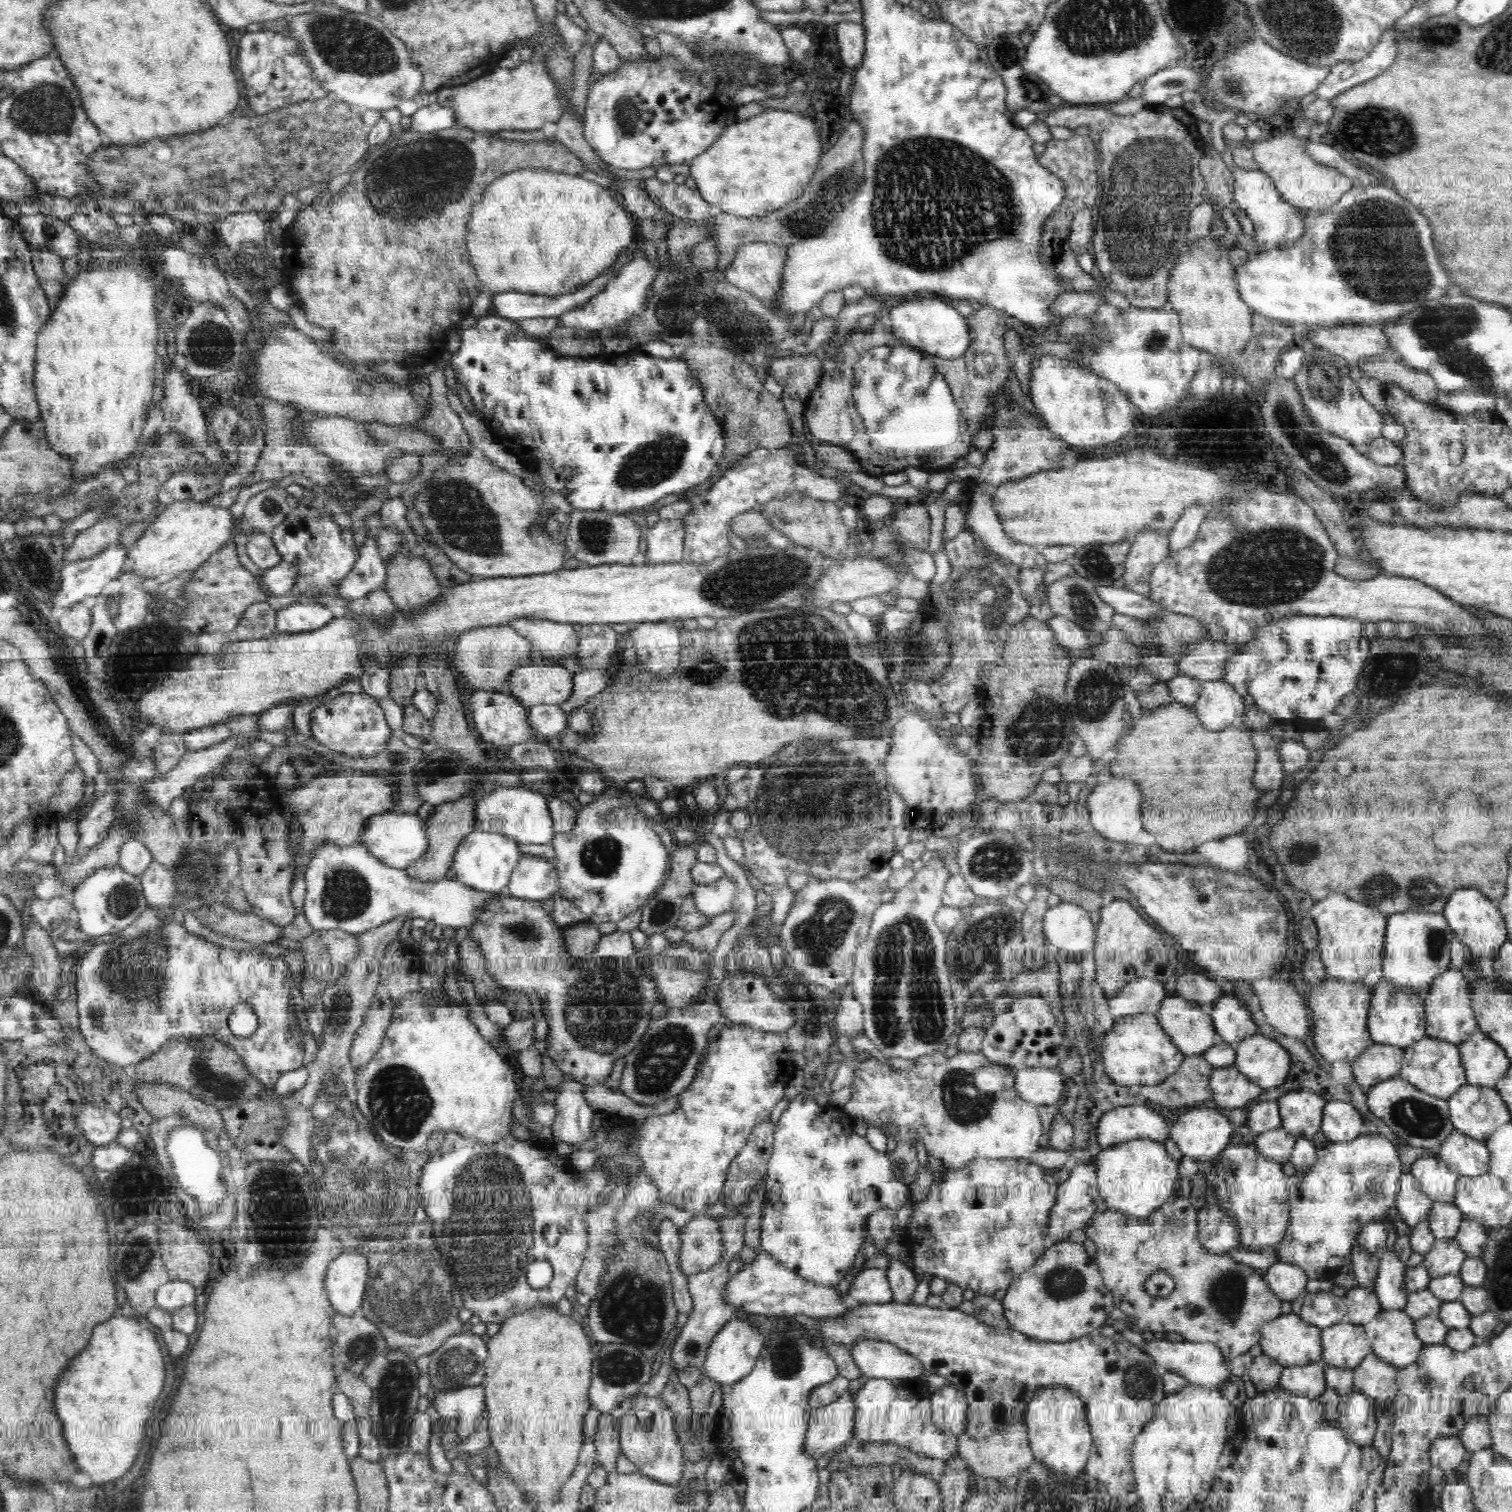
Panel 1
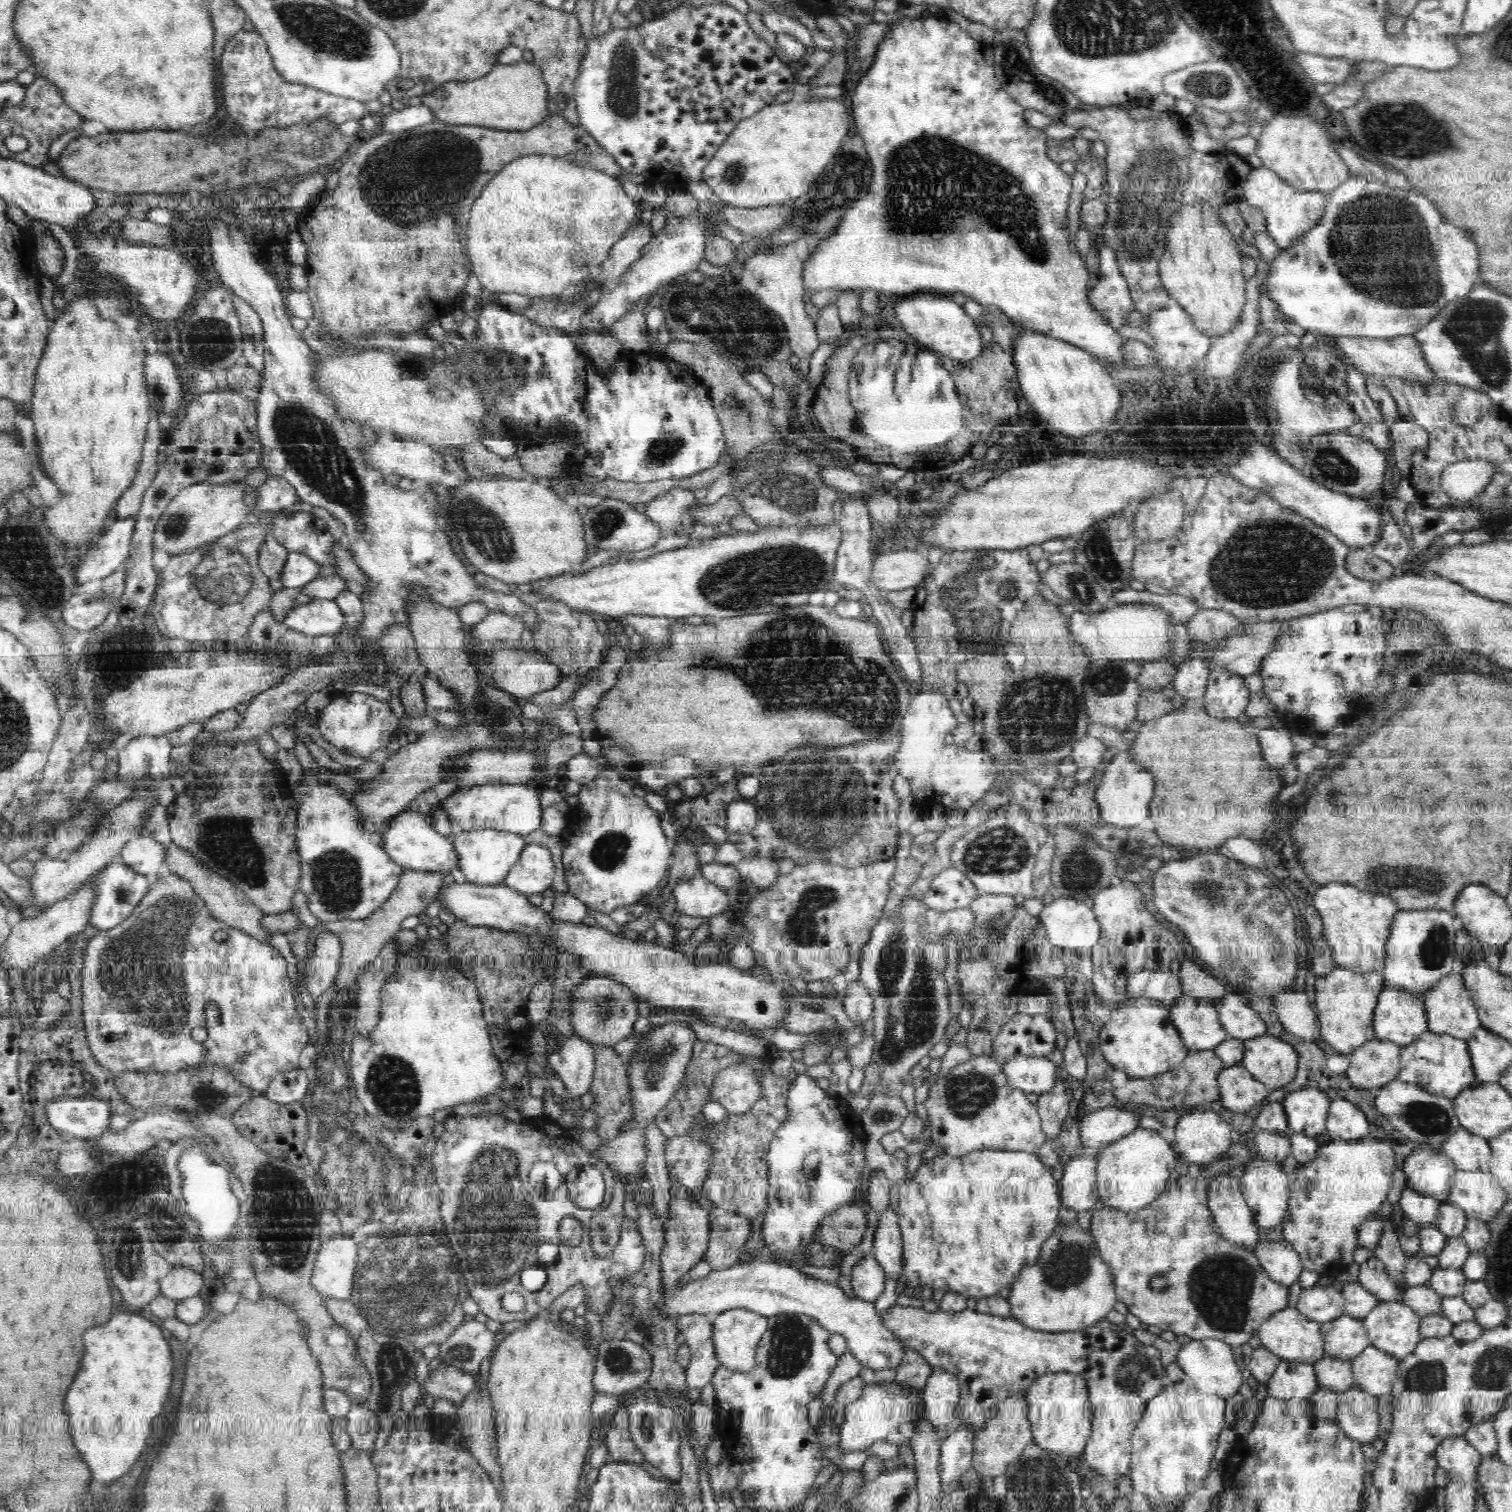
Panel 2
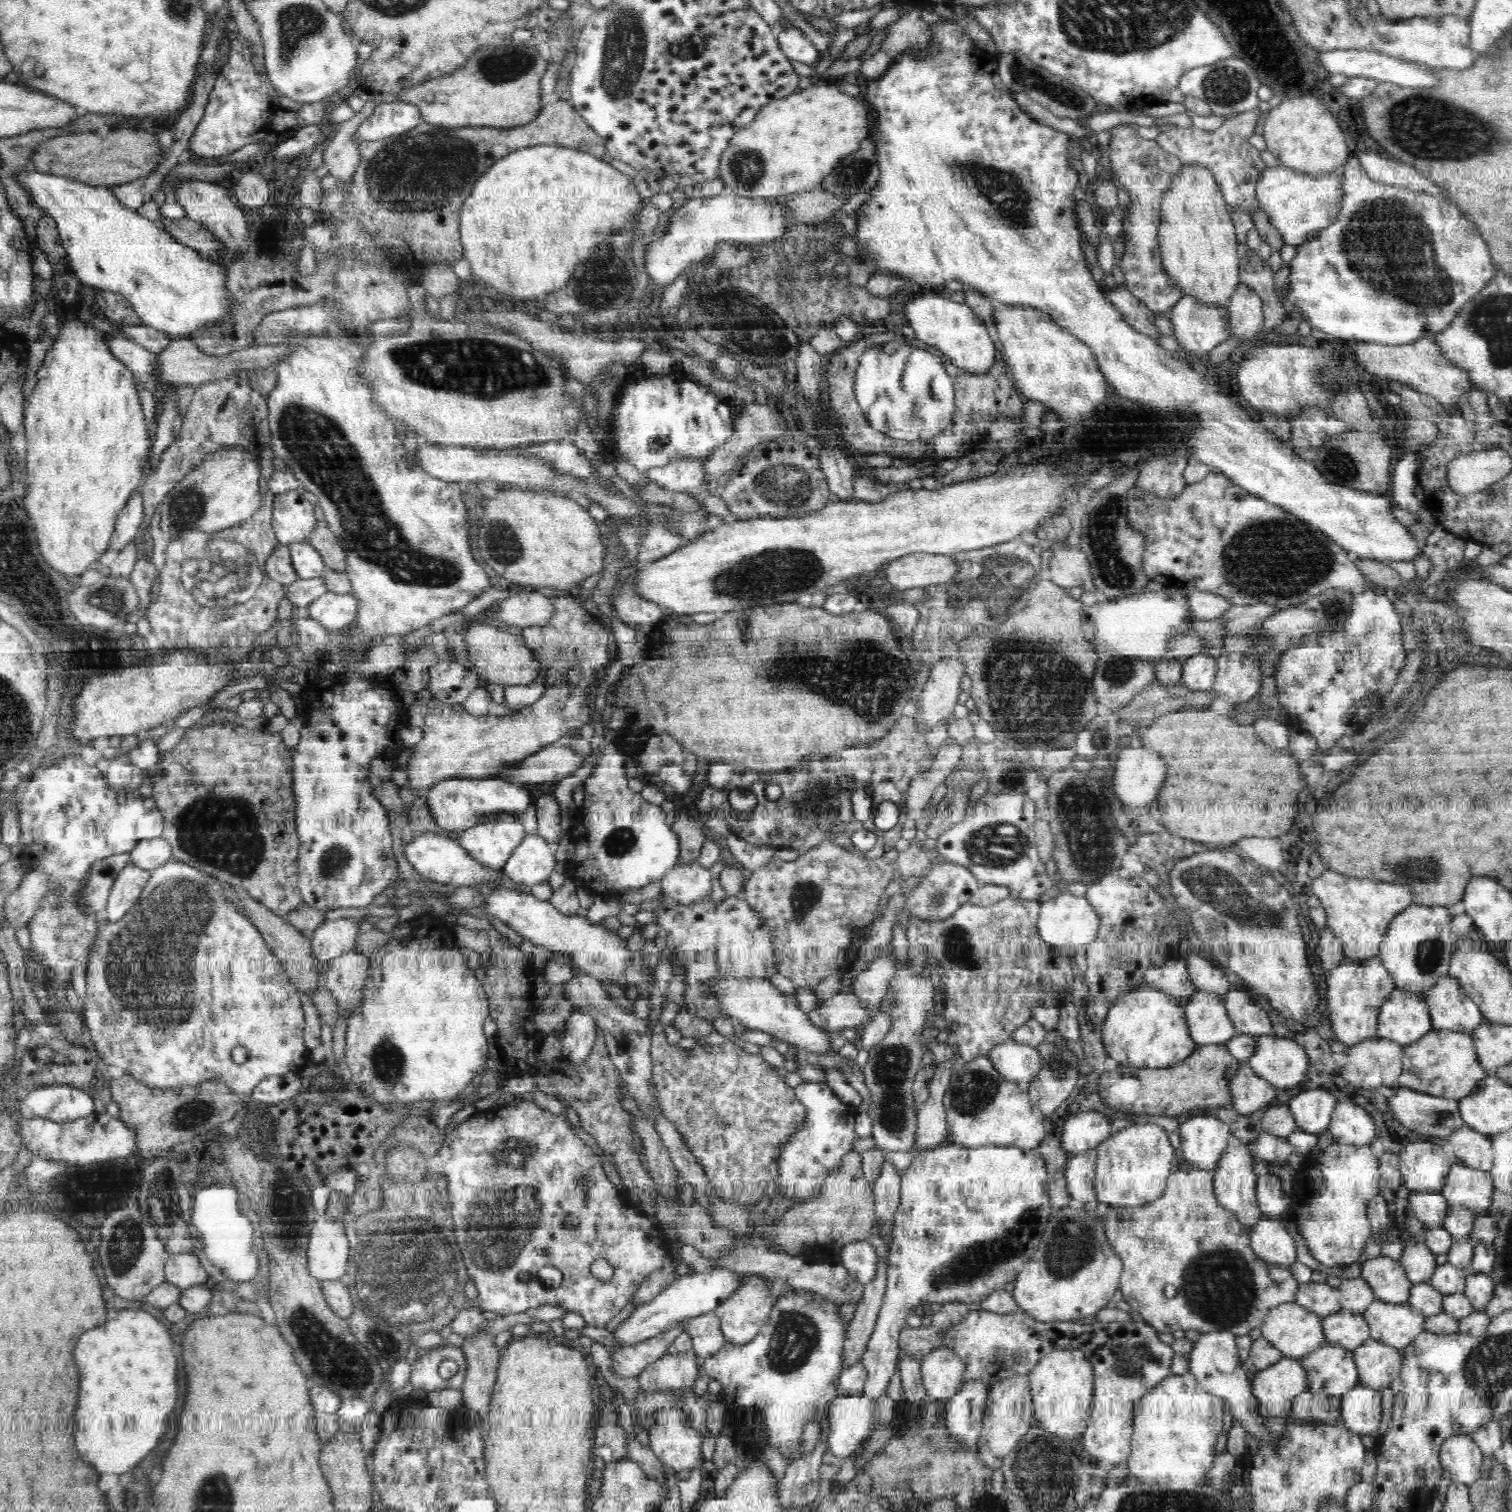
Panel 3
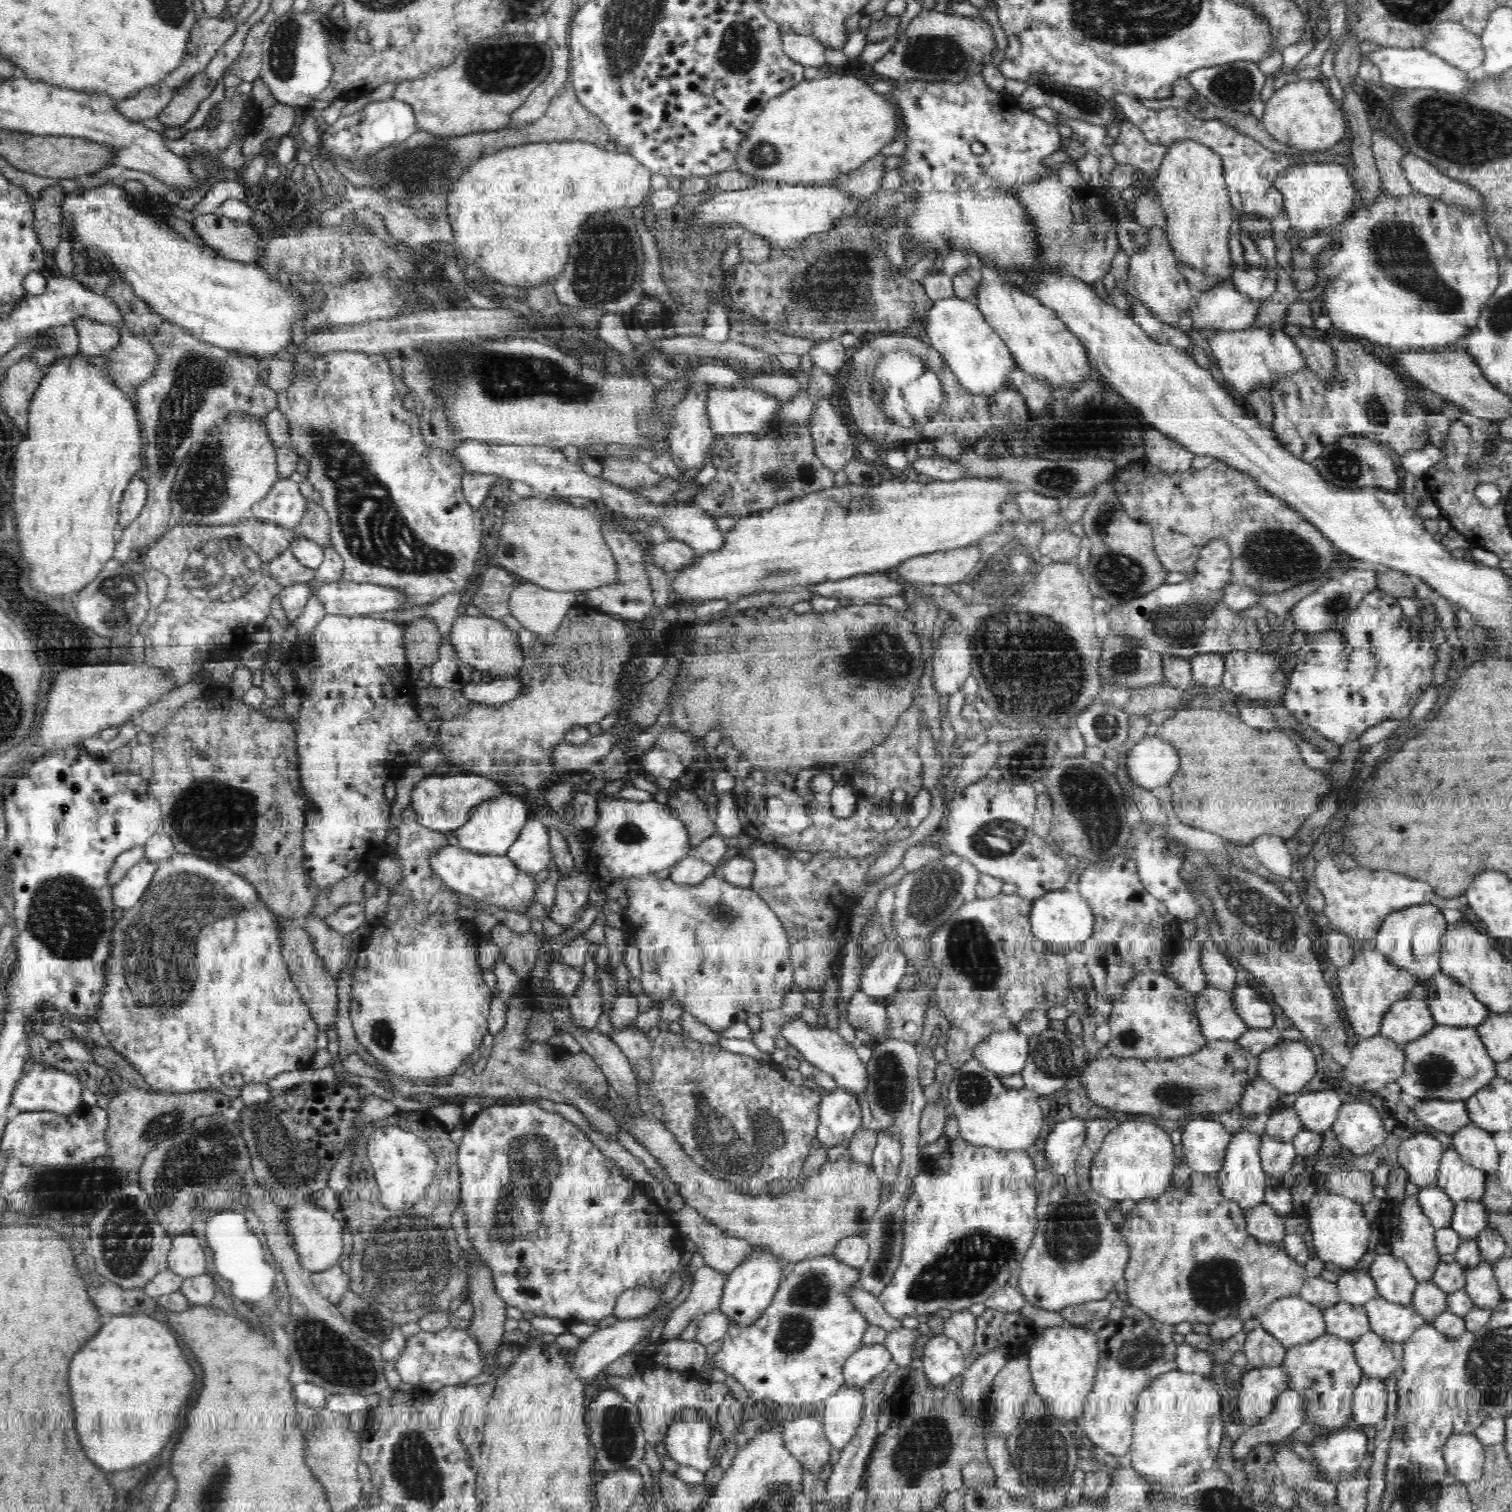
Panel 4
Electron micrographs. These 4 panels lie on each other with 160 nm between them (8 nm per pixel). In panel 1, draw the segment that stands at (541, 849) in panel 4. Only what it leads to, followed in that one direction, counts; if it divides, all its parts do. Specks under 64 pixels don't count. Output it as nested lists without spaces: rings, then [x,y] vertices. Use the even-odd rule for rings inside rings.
[[[523,855],[510,876],[510,882],[506,888],[508,894],[516,898],[544,901],[553,894],[557,895],[558,876],[555,867],[545,857],[540,855]]]

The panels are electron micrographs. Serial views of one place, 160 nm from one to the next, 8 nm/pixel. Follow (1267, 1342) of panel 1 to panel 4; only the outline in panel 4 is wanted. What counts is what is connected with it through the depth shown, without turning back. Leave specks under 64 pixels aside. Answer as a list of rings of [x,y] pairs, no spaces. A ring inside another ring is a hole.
[[[1283,1295],[1271,1302],[1258,1317],[1264,1330],[1288,1350],[1310,1343],[1325,1333],[1325,1320],[1320,1307],[1299,1295]]]

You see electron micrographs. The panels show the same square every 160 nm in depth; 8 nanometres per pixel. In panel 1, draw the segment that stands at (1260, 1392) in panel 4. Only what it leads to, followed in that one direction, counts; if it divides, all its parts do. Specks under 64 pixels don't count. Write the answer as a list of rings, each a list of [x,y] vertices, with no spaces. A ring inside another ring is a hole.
[[[1322,1361],[1285,1367],[1279,1379],[1279,1388],[1288,1393],[1316,1399],[1326,1389],[1324,1368]]]

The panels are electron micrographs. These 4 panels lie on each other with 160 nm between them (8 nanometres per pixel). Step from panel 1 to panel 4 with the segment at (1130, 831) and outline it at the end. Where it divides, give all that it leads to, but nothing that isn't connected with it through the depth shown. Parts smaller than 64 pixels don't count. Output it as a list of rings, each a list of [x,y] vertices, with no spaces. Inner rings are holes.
[[[1145,736],[1128,750],[1126,767],[1130,780],[1136,786],[1148,791],[1170,782],[1180,766],[1176,750],[1156,738],[1156,736]]]

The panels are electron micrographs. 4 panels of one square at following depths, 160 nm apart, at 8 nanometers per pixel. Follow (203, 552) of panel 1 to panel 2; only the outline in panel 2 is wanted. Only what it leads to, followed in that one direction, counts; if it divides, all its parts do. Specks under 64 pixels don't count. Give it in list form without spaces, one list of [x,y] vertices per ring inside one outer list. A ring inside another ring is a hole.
[[[196,482],[184,488],[172,498],[156,524],[153,546],[158,550],[165,550],[172,557],[188,547],[217,541],[223,535],[237,530],[240,524],[246,523],[246,516],[250,512],[244,504],[244,488],[246,486],[240,482],[228,482],[222,486]]]

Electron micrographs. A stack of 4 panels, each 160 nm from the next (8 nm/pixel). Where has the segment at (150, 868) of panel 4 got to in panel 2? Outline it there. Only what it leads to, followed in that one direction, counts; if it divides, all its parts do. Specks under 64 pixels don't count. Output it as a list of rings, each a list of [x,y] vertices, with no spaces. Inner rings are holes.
[[[120,860],[112,862],[98,873],[93,882],[95,895],[93,905],[90,909],[89,923],[98,928],[99,931],[108,930],[118,926],[124,919],[128,918],[137,904],[142,900],[150,888],[150,877],[131,870]]]

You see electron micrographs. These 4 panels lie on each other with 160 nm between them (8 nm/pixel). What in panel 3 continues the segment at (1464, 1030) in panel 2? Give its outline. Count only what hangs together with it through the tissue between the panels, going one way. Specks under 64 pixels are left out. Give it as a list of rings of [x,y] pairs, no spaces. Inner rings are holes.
[[[1450,976],[1438,979],[1430,990],[1425,991],[1425,1001],[1430,1012],[1430,1019],[1434,1029],[1472,1032],[1483,1021],[1483,1014],[1477,1003],[1473,1001],[1461,987],[1459,982]]]

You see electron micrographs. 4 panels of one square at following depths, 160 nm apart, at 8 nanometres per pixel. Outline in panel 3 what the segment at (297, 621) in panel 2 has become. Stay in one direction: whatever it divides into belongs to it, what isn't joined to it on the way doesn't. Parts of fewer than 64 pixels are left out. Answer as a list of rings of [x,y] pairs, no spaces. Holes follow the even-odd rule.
[[[350,591],[342,594],[326,592],[305,609],[312,620],[318,620],[326,630],[338,630],[358,618],[360,601]]]

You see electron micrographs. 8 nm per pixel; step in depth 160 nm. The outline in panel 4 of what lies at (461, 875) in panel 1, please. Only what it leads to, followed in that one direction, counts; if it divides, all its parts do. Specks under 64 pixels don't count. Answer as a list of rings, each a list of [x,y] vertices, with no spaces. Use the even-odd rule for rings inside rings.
[[[517,794],[496,796],[476,804],[467,822],[455,830],[454,842],[463,849],[480,854],[506,855],[528,820],[528,808]]]

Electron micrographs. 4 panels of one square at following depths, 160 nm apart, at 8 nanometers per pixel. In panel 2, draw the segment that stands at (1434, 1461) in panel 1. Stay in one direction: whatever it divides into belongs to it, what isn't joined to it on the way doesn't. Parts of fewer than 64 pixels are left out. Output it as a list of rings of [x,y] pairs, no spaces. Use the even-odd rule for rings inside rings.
[[[1463,1437],[1445,1438],[1436,1449],[1437,1464],[1448,1470],[1451,1482],[1475,1484],[1483,1456]]]

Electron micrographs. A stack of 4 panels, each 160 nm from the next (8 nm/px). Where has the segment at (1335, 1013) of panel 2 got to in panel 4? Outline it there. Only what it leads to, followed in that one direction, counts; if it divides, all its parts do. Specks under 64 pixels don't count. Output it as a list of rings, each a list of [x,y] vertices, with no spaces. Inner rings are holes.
[[[1376,949],[1360,950],[1349,965],[1338,968],[1337,975],[1340,1002],[1346,1010],[1346,1019],[1360,1038],[1378,1035],[1390,1006],[1397,1000],[1408,997],[1414,986],[1422,984],[1405,967],[1391,963],[1385,954]]]

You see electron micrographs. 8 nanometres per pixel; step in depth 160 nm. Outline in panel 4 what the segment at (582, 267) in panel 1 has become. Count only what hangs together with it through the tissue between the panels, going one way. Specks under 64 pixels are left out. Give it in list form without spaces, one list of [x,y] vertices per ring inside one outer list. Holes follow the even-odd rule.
[[[578,139],[573,141],[558,142],[534,142],[522,146],[512,146],[500,150],[500,152],[484,155],[475,159],[470,168],[465,168],[458,179],[449,184],[450,196],[448,196],[448,220],[453,230],[453,239],[457,248],[454,254],[460,259],[472,261],[484,275],[492,281],[508,283],[510,286],[538,287],[540,283],[556,280],[564,271],[570,255],[570,244],[572,238],[578,236],[580,226],[594,214],[604,214],[608,210],[620,210],[620,208],[631,209],[634,206],[644,205],[644,201],[652,193],[651,172],[640,160],[629,151],[618,153],[618,151],[606,151],[604,147],[594,143],[582,142]]]

